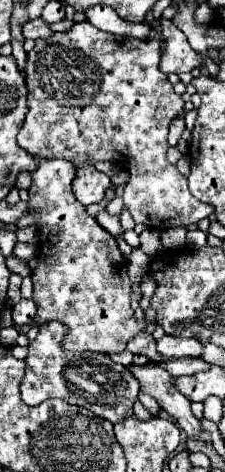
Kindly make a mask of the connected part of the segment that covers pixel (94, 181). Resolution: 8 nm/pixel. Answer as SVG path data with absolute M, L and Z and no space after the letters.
M93 165L77 167L77 175L73 179L73 195L83 205L93 205L105 199L105 191L111 189L111 179L105 173L99 173Z

